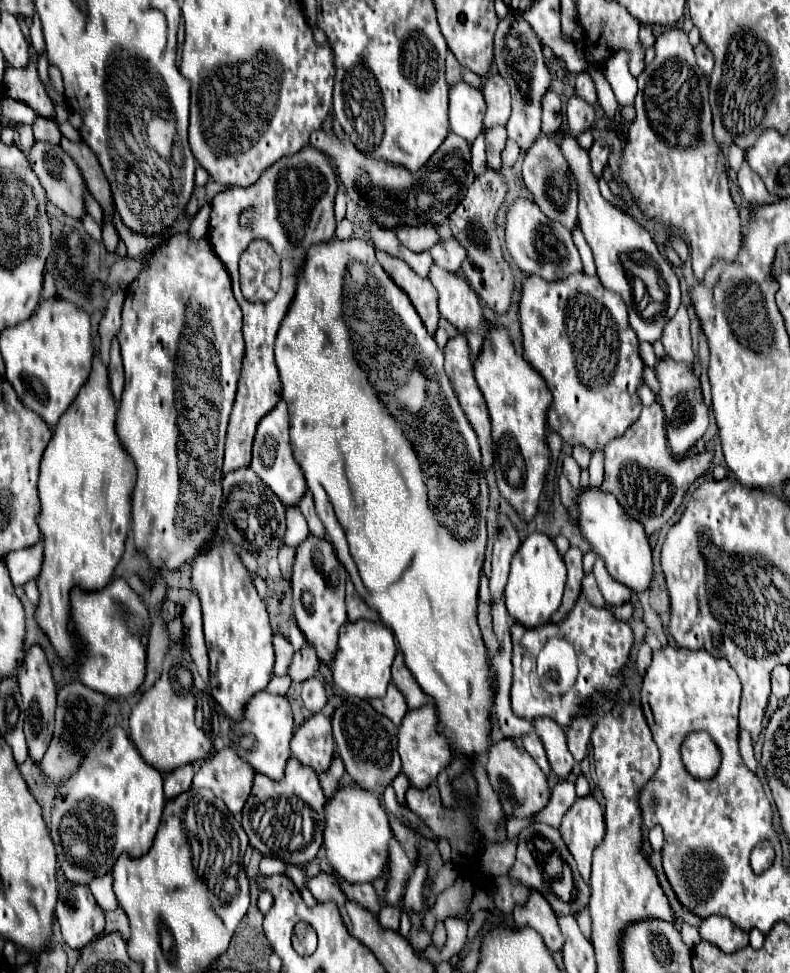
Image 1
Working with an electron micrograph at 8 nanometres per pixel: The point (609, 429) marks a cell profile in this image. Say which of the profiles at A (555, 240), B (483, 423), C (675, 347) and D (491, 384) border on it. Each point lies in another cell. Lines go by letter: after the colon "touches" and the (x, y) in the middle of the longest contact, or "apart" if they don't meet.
A: touches (556, 279)
B: apart
C: apart
D: touches (547, 387)

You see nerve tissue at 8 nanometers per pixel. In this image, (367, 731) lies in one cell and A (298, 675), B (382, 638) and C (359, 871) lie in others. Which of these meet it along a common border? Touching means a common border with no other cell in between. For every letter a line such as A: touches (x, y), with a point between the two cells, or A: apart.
A: apart
B: touches (357, 697)
C: touches (365, 789)

